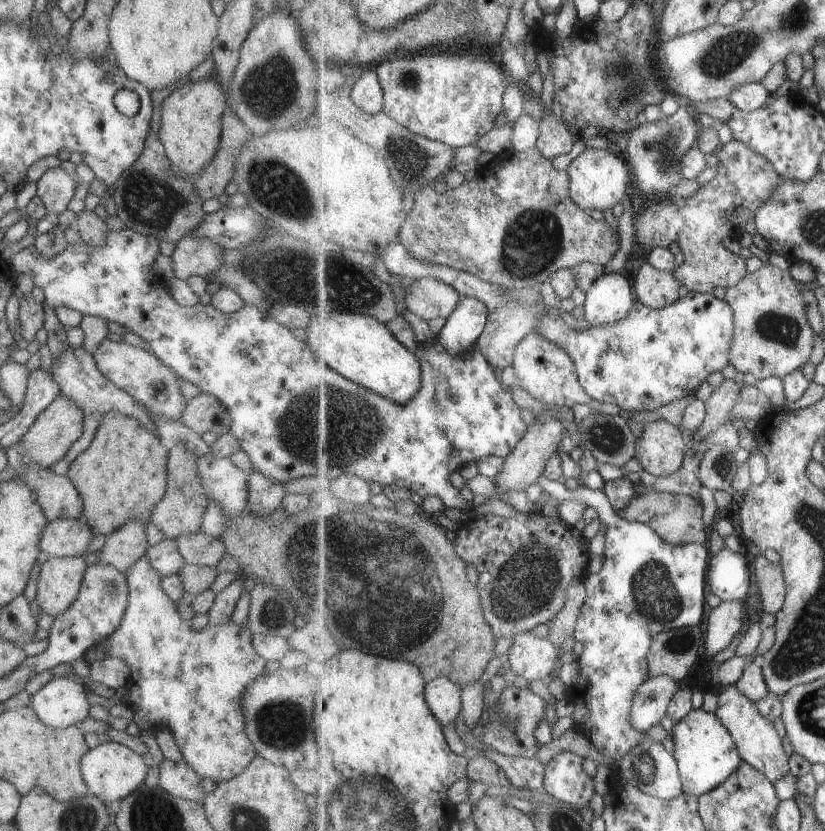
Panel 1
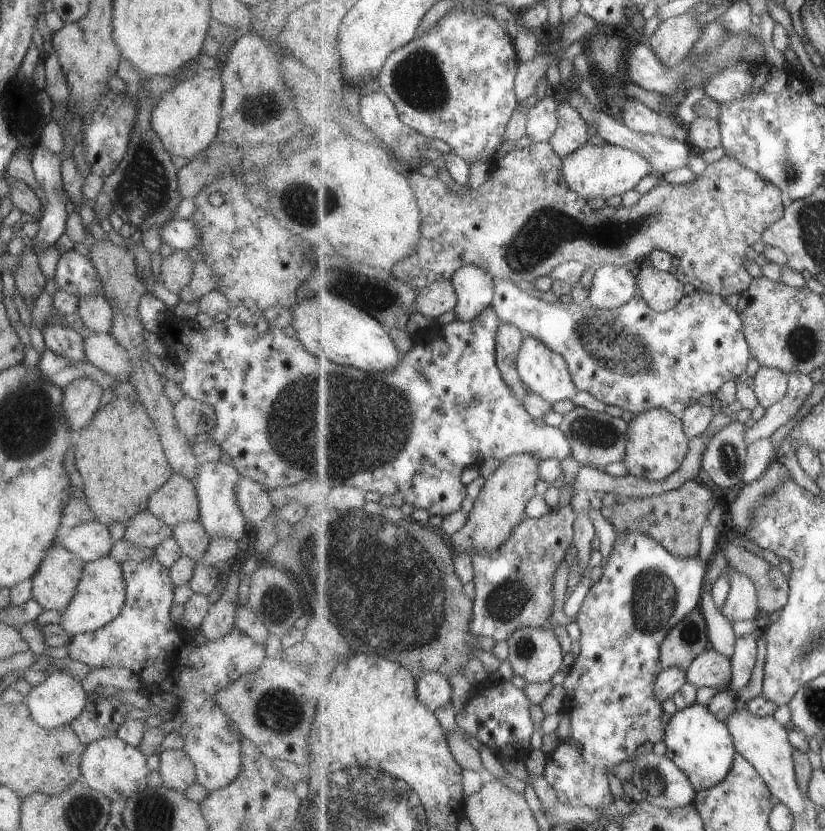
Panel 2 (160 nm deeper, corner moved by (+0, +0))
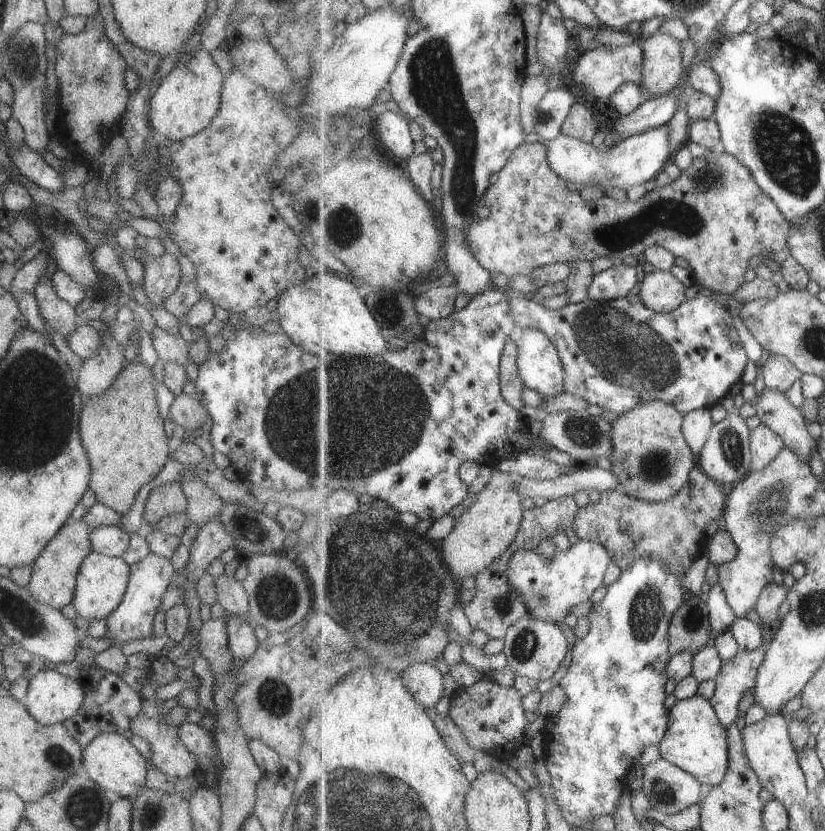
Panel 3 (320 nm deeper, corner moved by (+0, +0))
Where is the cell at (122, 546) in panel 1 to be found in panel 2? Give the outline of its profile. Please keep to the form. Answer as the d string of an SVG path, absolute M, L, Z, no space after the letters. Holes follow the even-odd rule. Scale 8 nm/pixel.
M149 511L138 512L126 522L124 539L154 549L163 539L172 536L172 527L167 526Z

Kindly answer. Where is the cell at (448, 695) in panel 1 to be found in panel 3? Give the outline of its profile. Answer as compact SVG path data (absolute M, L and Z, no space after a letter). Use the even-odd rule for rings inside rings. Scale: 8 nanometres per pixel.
M431 662L409 665L401 676L409 692L427 709L444 696L443 674Z

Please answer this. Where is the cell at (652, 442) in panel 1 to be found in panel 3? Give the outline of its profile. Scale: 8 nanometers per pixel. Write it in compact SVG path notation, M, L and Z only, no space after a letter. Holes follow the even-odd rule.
M661 399L656 401L649 401L645 404L639 405L638 407L632 408L628 413L618 415L618 417L612 423L612 433L613 433L613 452L609 456L611 461L611 471L613 471L617 478L619 479L618 491L625 495L634 496L638 499L643 499L646 501L668 501L672 499L685 485L688 484L690 473L698 464L698 456L693 452L692 446L689 446L688 440L685 438L684 430L682 426L684 425L684 414L681 414L680 410L677 410L675 405L669 404L668 402L662 401Z

